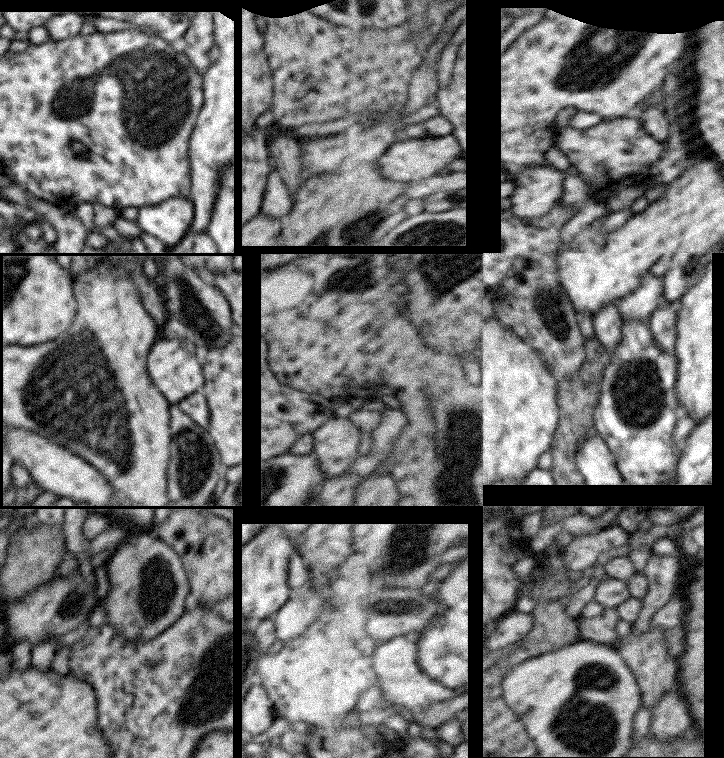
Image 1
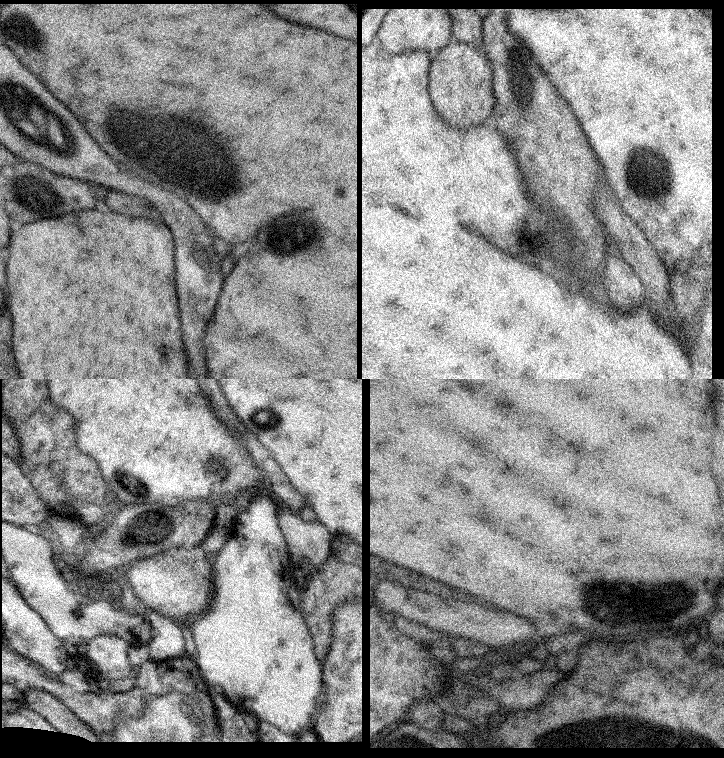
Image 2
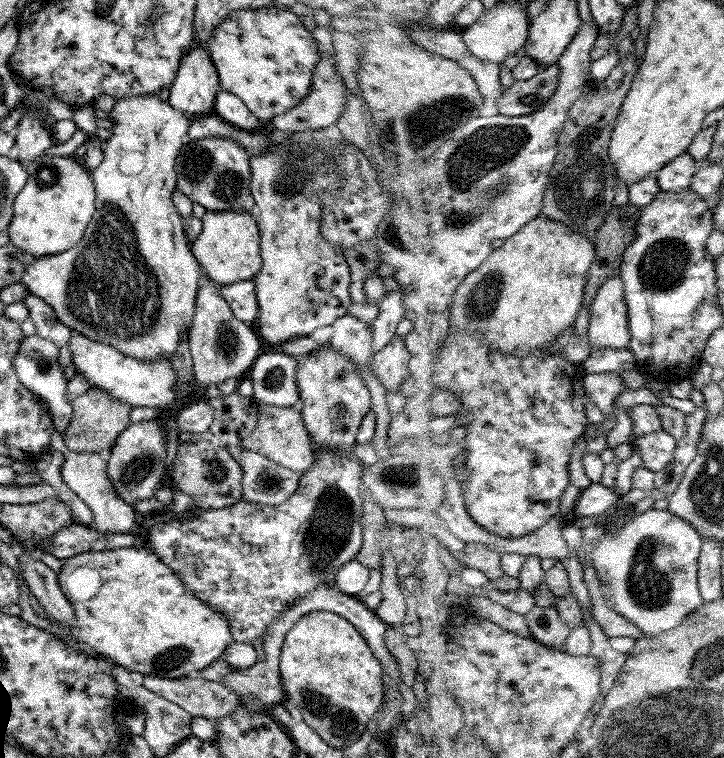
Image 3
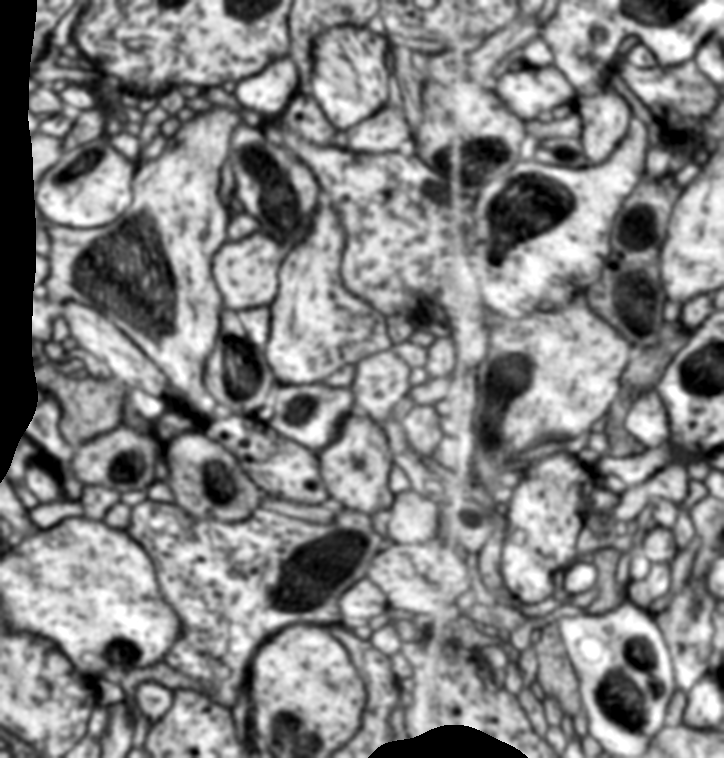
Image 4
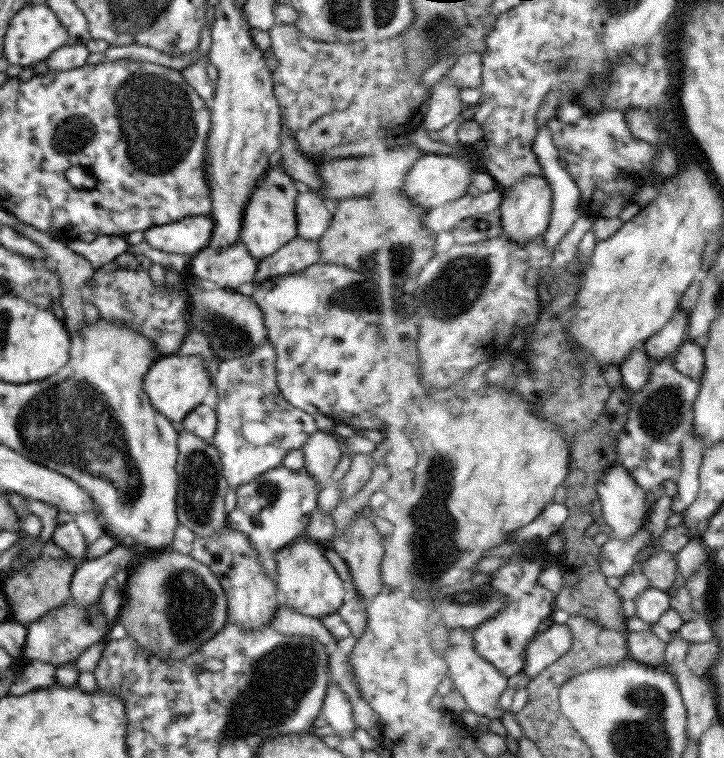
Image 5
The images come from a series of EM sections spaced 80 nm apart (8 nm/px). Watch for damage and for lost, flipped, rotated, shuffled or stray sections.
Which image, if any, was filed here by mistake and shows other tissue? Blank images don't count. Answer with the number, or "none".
2

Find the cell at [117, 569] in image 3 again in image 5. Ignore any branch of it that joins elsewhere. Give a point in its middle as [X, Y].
[57, 751]

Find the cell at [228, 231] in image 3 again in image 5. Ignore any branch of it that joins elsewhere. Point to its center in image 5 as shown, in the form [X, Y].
[175, 385]

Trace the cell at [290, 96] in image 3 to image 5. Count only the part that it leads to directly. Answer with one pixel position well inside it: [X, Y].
[268, 223]

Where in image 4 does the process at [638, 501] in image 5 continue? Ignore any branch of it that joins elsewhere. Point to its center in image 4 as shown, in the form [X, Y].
[649, 420]

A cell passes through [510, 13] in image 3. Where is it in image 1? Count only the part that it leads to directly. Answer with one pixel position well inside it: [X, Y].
[415, 159]

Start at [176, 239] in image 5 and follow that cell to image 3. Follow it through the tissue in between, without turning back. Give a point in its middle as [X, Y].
[195, 84]

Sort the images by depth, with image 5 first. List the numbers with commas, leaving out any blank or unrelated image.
5, 1, 4, 3

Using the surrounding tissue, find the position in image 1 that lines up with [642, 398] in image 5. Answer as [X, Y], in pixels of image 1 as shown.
[619, 373]

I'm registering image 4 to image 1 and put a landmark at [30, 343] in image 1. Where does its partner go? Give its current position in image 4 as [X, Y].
[80, 227]

